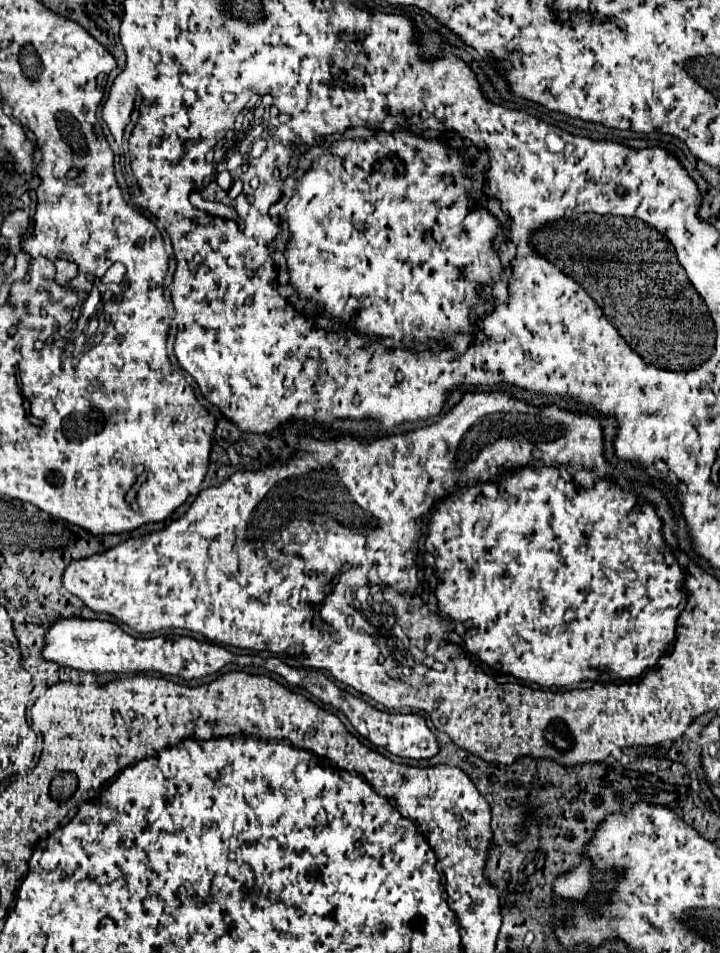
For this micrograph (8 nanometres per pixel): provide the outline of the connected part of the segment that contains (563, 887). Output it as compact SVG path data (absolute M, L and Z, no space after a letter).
M579 864L575 870L569 874L561 876L553 884L555 894L563 898L575 898L581 900L589 890L591 890L591 880L589 880L589 864Z

